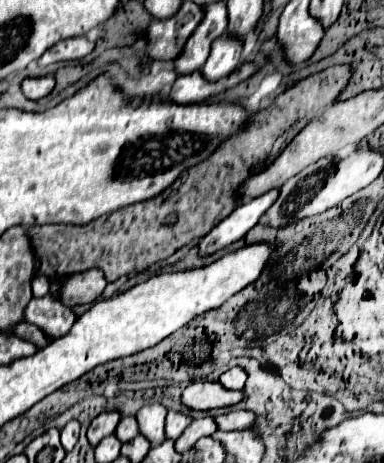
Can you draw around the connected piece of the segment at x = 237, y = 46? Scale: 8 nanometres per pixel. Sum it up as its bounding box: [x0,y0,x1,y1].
[201,34,243,82]

